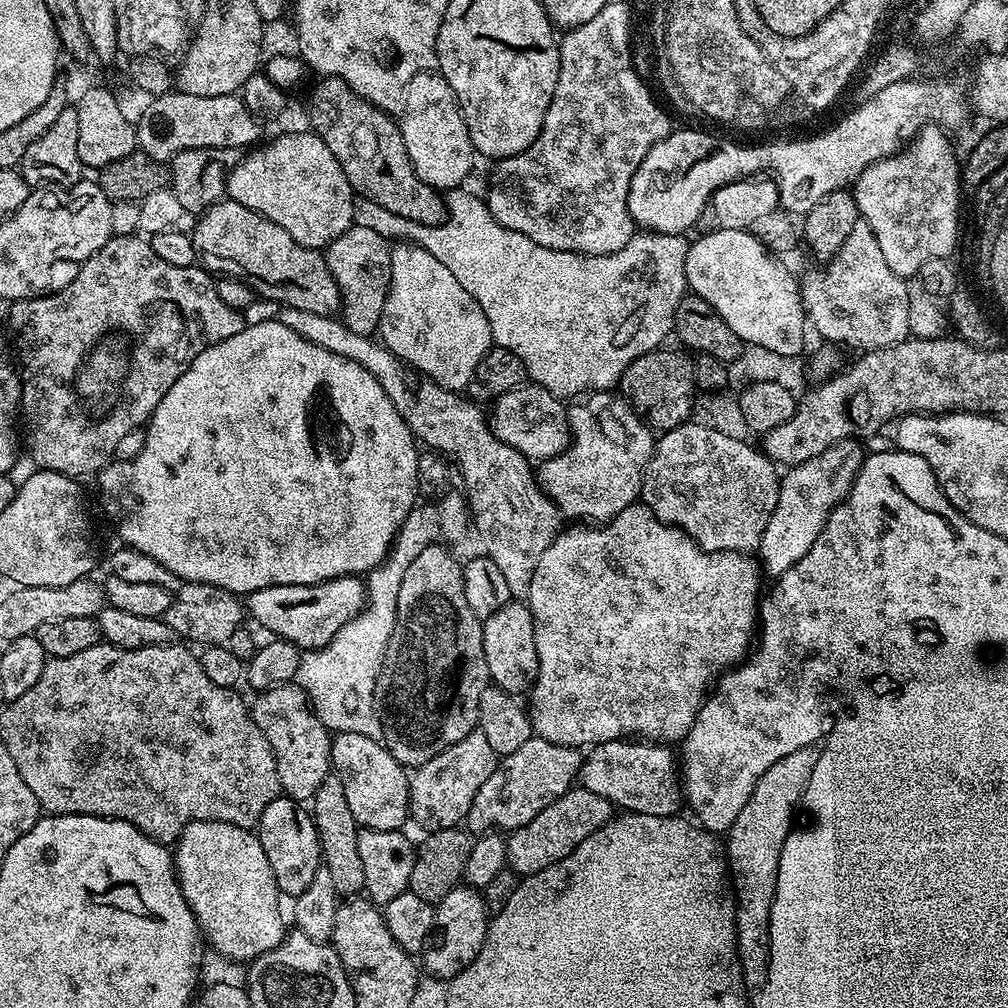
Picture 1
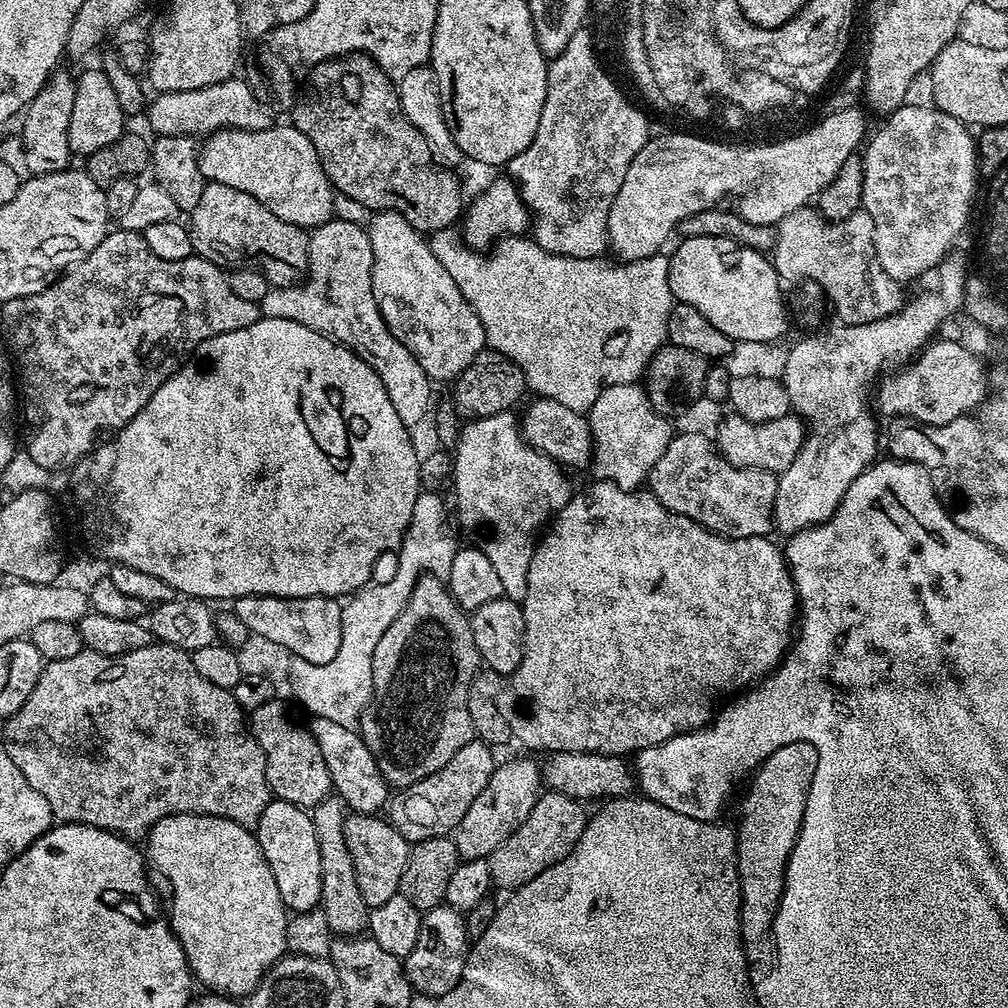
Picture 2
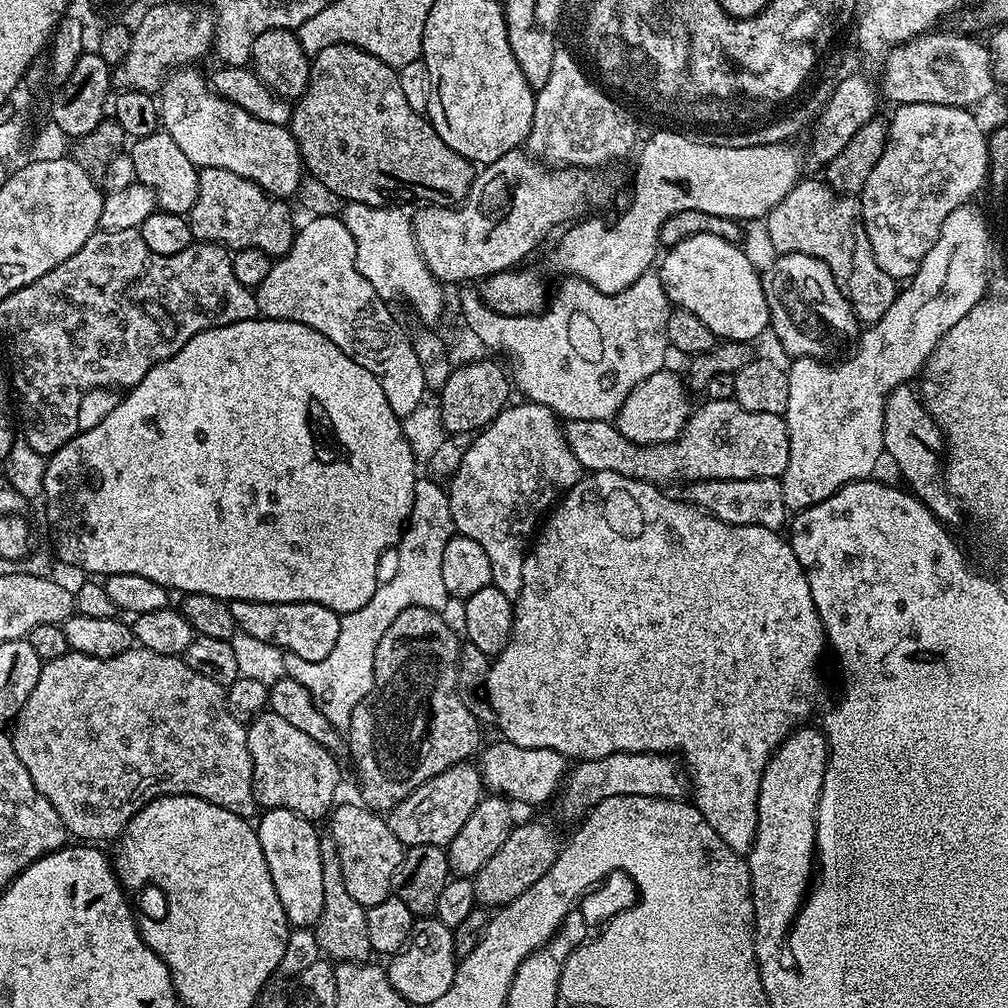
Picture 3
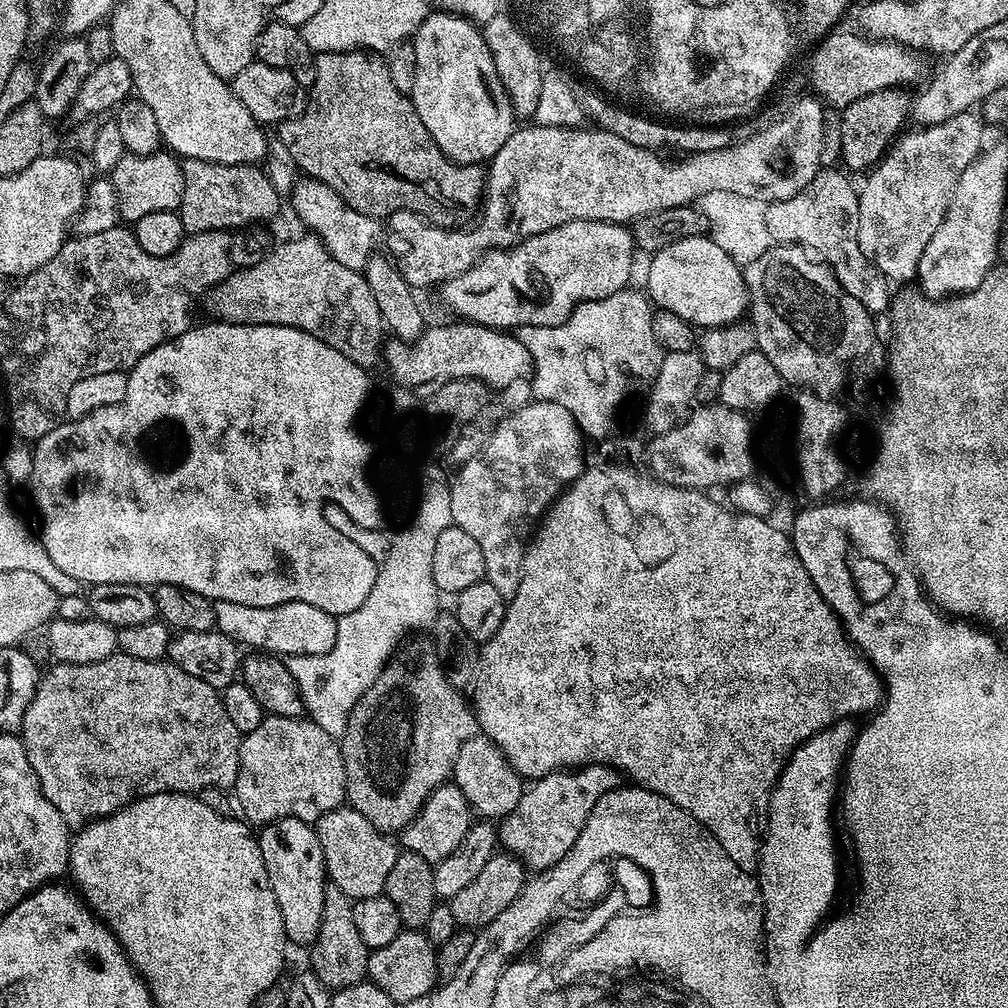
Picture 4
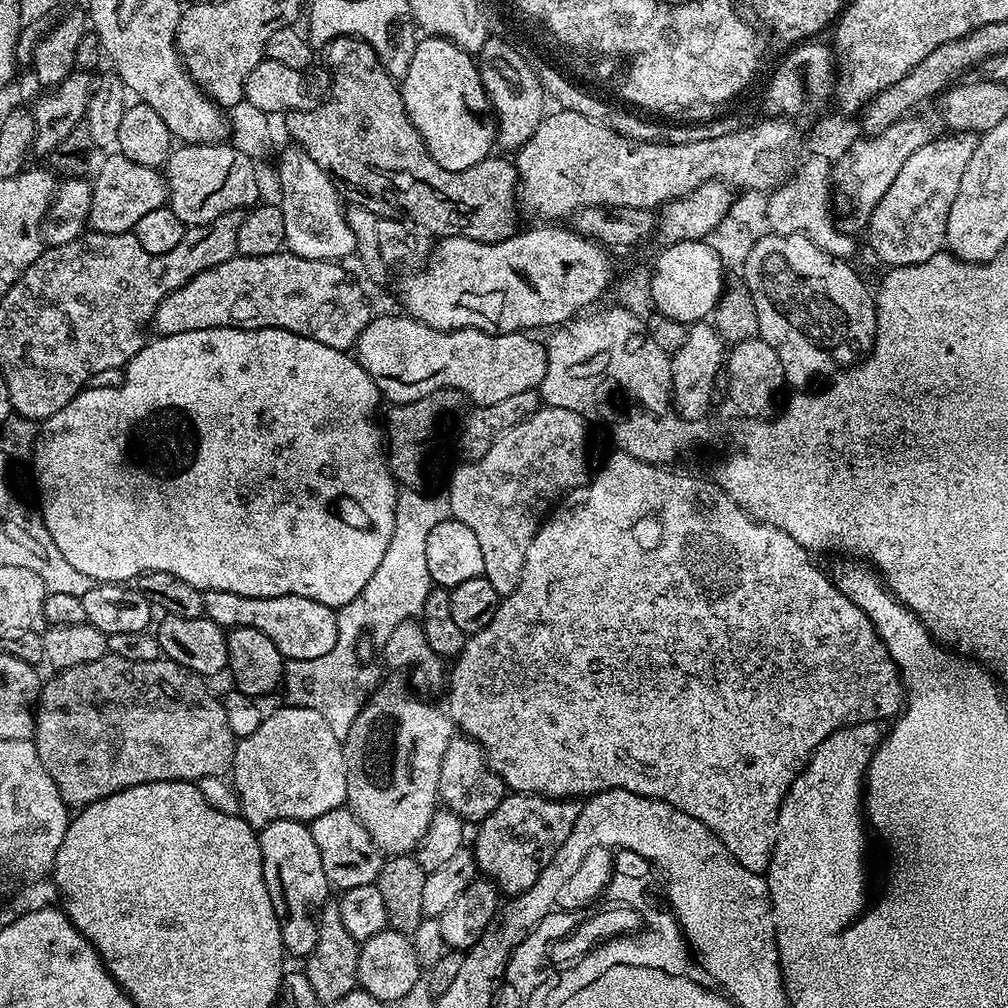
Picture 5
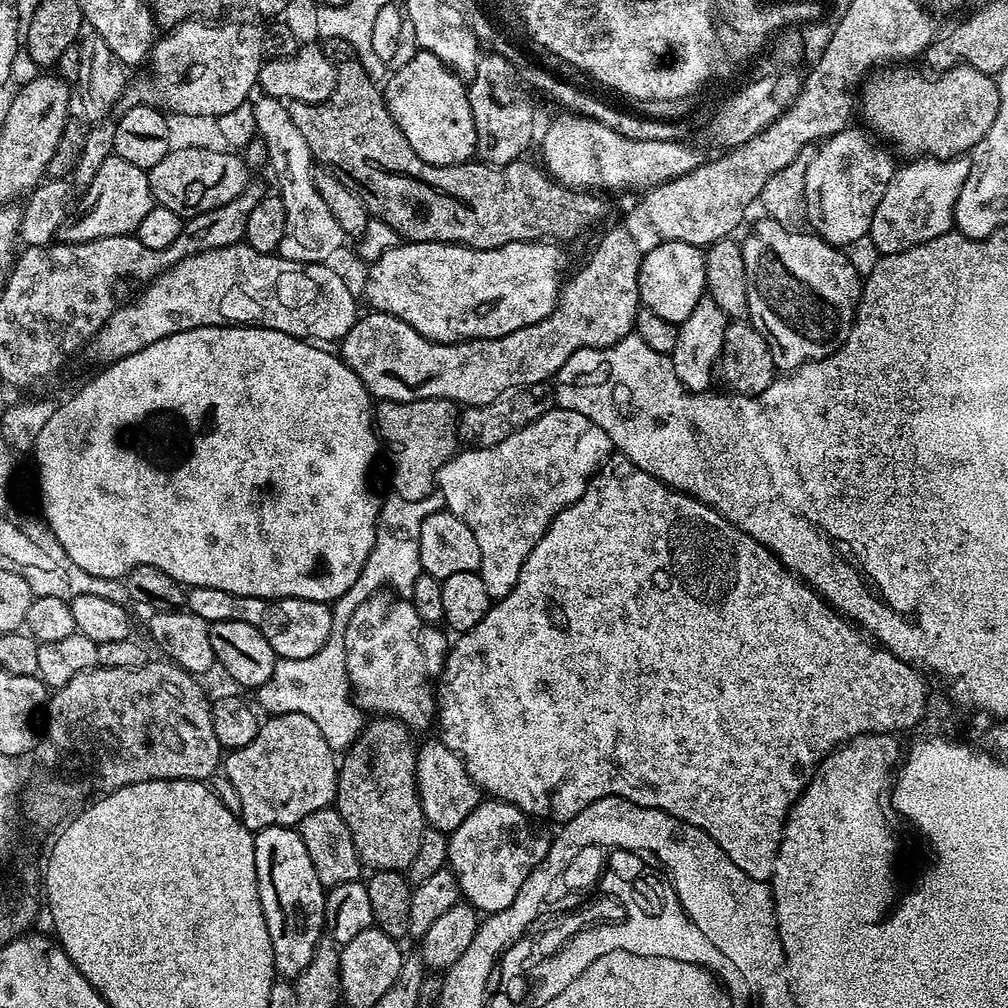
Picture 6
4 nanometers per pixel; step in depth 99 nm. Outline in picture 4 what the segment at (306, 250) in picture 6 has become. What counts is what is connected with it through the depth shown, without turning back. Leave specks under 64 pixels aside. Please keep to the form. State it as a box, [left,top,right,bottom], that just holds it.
[290,178,382,272]

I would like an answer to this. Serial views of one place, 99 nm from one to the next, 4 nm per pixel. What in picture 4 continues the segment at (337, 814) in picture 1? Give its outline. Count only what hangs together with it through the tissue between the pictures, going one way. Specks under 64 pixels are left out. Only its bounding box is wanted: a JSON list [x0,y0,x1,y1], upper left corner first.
[310,882,370,990]

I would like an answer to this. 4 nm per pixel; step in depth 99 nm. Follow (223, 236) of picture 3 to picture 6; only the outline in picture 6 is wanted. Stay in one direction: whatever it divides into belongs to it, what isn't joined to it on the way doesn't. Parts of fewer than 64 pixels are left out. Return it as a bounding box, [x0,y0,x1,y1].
[147,148,250,218]

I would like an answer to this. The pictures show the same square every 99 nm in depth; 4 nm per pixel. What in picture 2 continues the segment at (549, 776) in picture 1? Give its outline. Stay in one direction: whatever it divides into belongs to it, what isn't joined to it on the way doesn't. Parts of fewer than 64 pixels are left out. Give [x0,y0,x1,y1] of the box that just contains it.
[454,760,542,861]

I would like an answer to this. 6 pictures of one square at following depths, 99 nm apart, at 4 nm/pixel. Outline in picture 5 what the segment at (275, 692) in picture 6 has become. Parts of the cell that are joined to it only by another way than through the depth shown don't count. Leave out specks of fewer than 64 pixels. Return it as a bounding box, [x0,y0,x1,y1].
[282,490,449,742]

